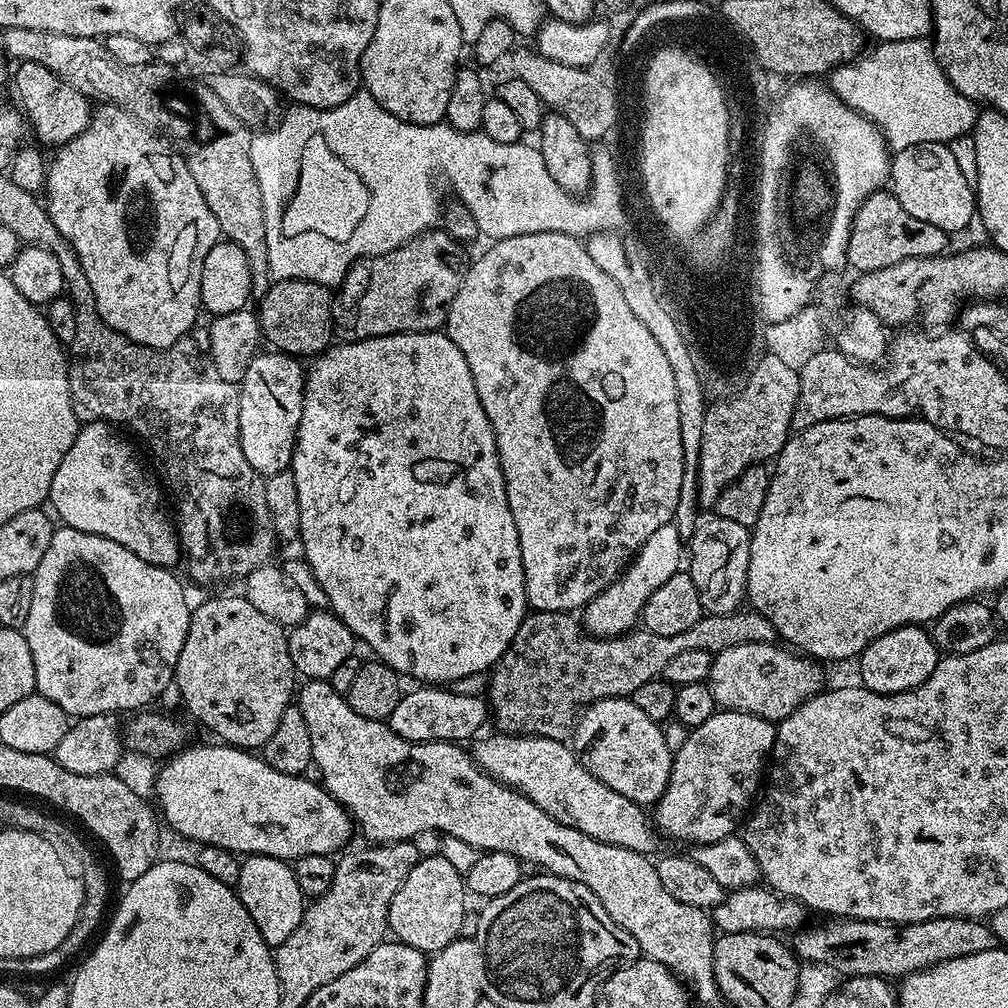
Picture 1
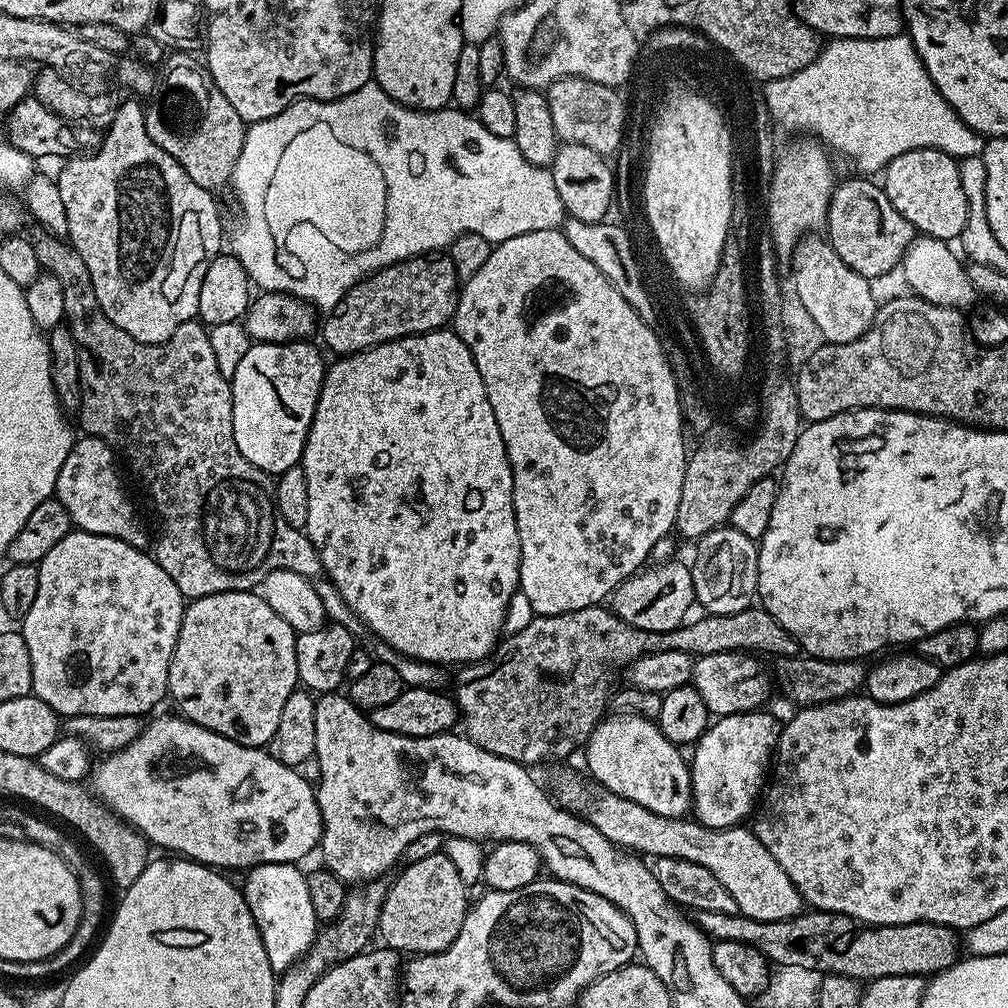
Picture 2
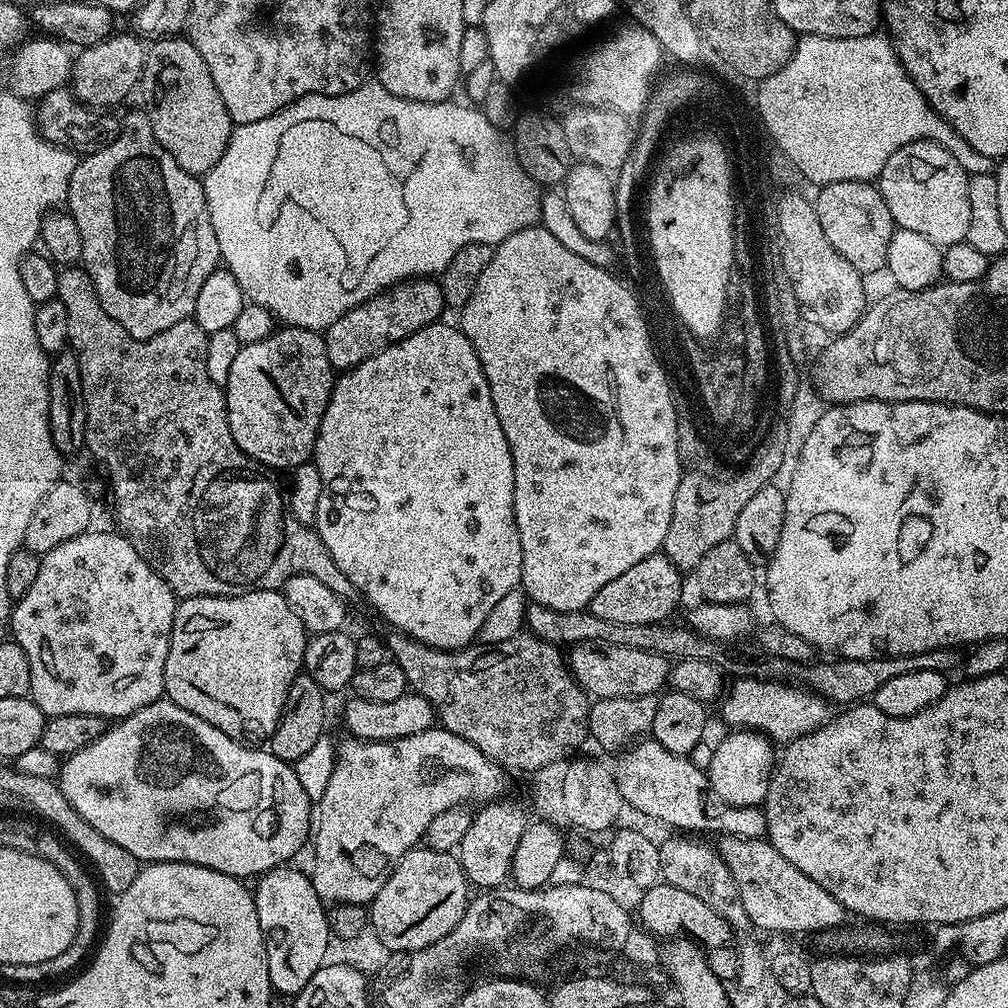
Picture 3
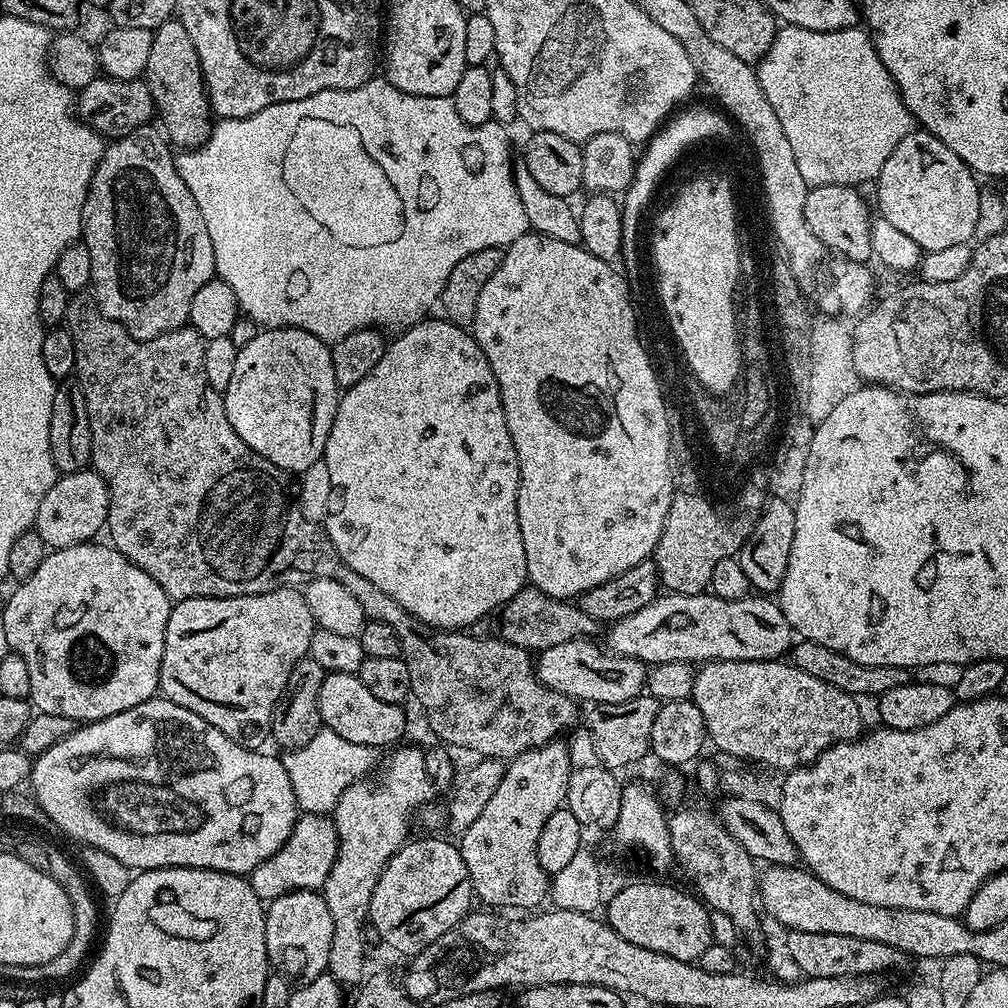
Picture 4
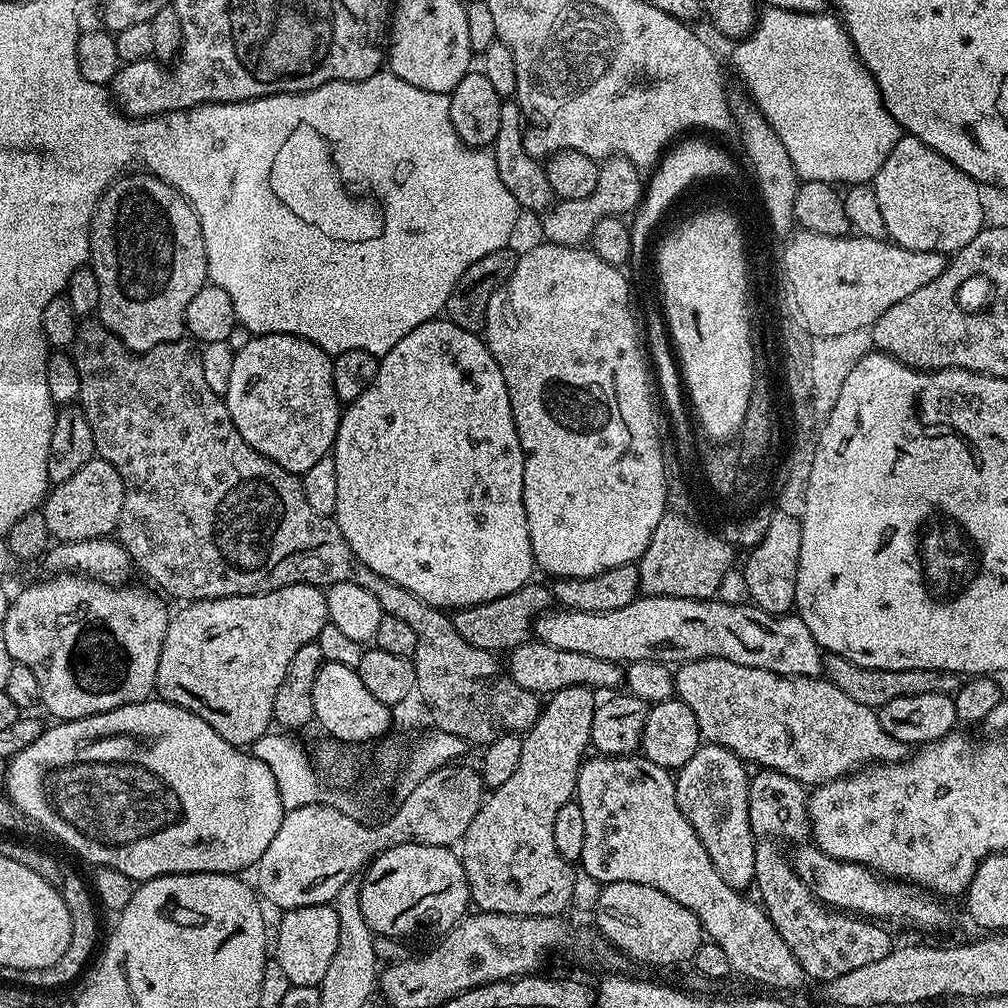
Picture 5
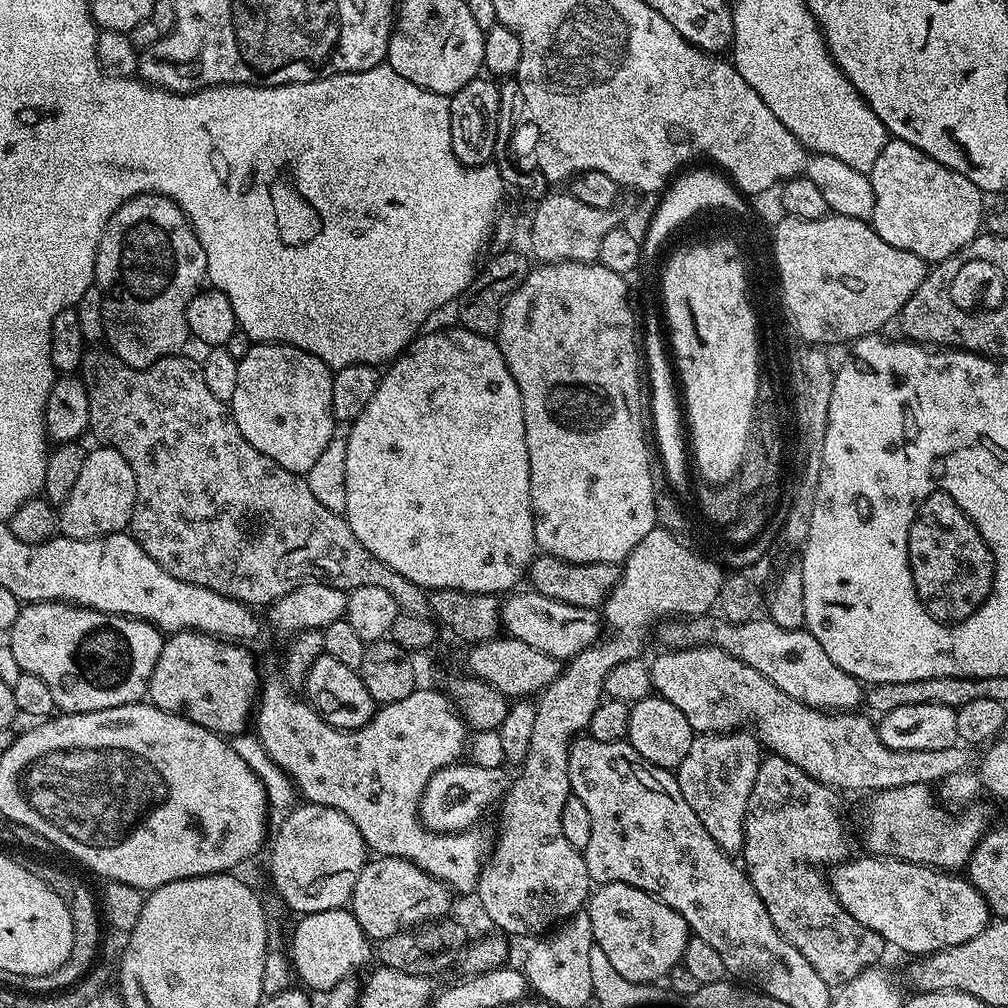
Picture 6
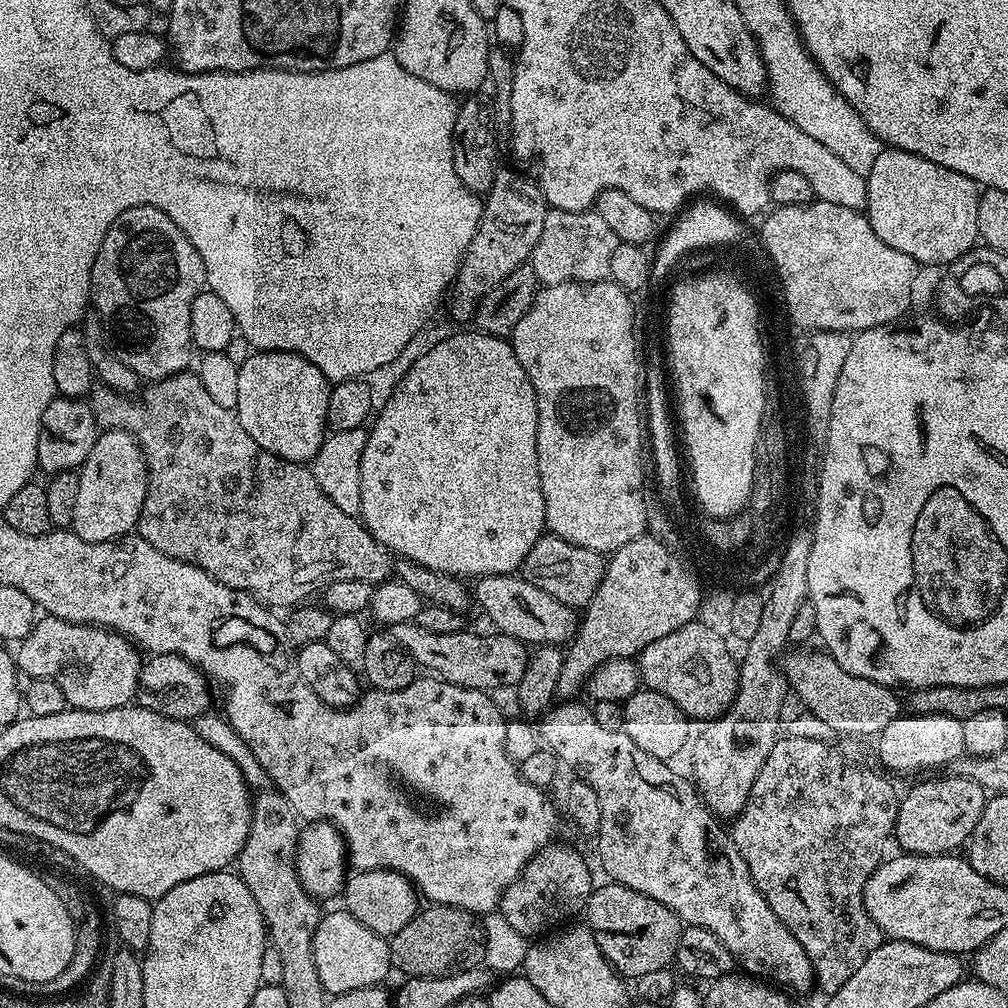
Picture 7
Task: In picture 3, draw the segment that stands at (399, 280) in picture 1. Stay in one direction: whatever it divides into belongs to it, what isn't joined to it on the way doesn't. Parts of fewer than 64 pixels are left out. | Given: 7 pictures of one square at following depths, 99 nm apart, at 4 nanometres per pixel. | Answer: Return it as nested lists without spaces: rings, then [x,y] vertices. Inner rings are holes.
[[[432,278],[406,280],[394,288],[387,288],[352,312],[347,312],[323,333],[326,358],[334,370],[347,370],[366,358],[386,350],[394,342],[437,323],[440,311],[445,311],[444,295],[439,283]]]

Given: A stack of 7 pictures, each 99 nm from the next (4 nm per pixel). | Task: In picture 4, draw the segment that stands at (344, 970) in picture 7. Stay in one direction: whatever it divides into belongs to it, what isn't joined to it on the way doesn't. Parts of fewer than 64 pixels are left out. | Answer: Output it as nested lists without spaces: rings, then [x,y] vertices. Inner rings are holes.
[[[302,889],[282,894],[267,905],[264,925],[268,962],[279,975],[288,977],[292,982],[307,982],[327,973],[330,942],[334,942],[334,921],[330,918],[330,909],[326,907],[323,895],[319,891]]]

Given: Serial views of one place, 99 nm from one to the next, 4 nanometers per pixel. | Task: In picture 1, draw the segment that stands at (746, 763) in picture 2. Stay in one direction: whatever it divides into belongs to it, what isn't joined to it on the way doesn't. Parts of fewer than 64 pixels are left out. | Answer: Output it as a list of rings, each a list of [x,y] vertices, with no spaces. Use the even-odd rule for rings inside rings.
[[[718,710],[687,735],[680,749],[675,749],[668,789],[654,805],[654,823],[665,837],[673,836],[695,846],[720,841],[735,833],[748,799],[759,791],[762,759],[765,761],[771,755],[776,727],[749,712]]]

